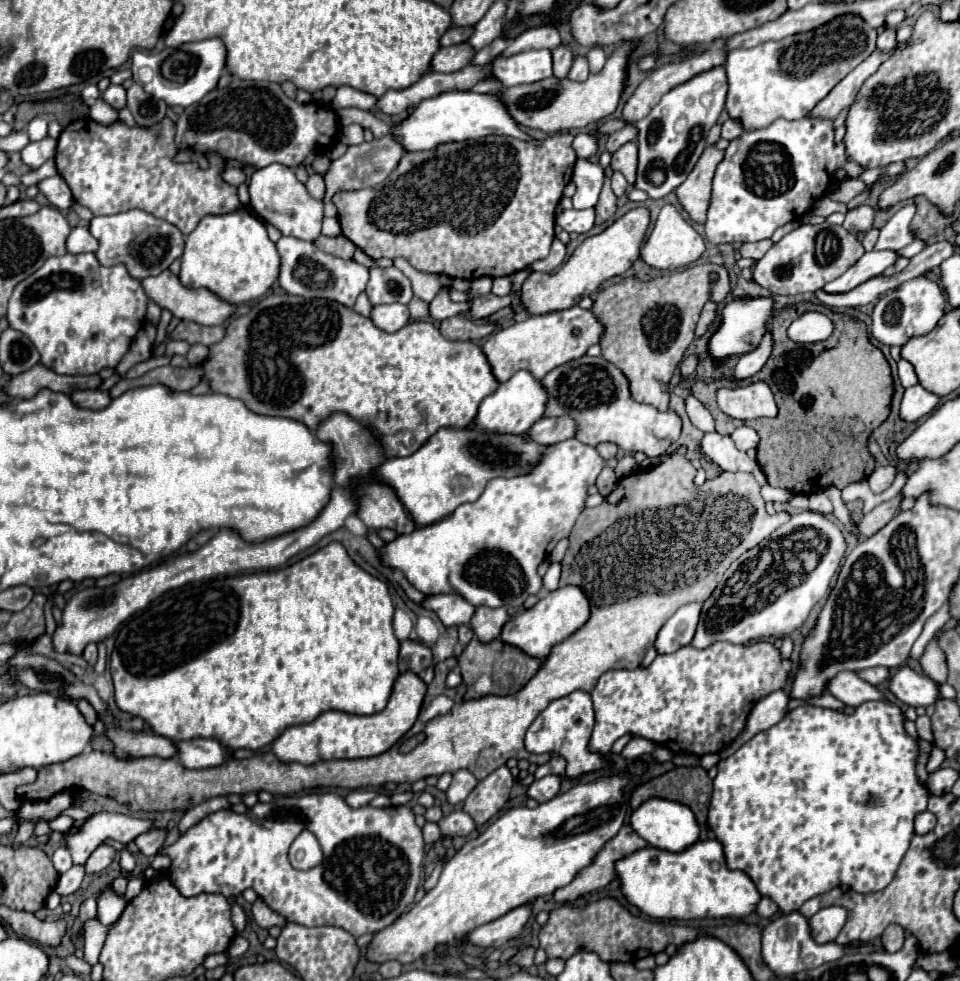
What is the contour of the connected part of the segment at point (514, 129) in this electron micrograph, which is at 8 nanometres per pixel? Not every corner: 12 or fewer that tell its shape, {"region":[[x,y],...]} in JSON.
{"region":[[445,92],[395,124],[407,152],[505,134],[529,140],[497,94]]}

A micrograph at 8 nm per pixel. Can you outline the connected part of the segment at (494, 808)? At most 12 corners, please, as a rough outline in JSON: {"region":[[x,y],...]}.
{"region":[[499,766],[463,802],[475,826],[509,798],[513,776]]}

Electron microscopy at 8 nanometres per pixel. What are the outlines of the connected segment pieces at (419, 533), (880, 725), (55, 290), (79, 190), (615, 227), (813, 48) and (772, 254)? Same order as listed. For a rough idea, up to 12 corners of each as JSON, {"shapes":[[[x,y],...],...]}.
{"shapes":[[[577,438],[381,554],[423,594],[519,610],[603,458]],[[805,704],[707,824],[783,914],[883,890],[927,810],[899,706]],[[49,258],[9,298],[41,364],[115,368],[147,296],[123,264]],[[71,122],[55,164],[95,216],[139,208],[189,236],[233,212],[223,156],[173,162],[175,122]],[[633,208],[555,274],[531,272],[523,306],[565,310],[639,258],[649,222]],[[859,16],[735,48],[745,130],[805,118],[877,46]],[[801,224],[755,264],[771,294],[815,292],[865,254],[843,226]]]}

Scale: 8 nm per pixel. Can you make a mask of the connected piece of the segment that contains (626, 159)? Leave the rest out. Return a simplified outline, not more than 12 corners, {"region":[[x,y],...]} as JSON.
{"region":[[627,142],[611,154],[611,168],[635,184],[637,144]]}

